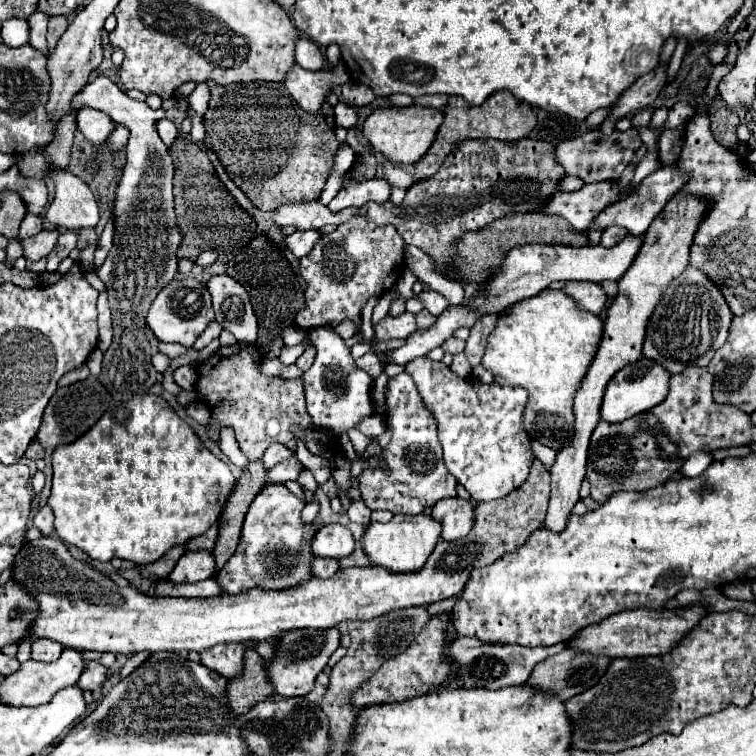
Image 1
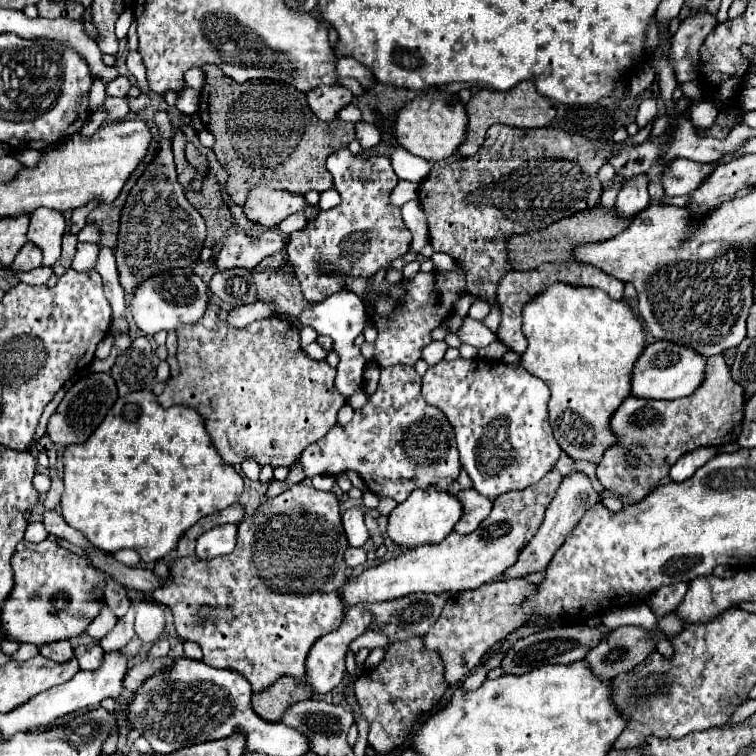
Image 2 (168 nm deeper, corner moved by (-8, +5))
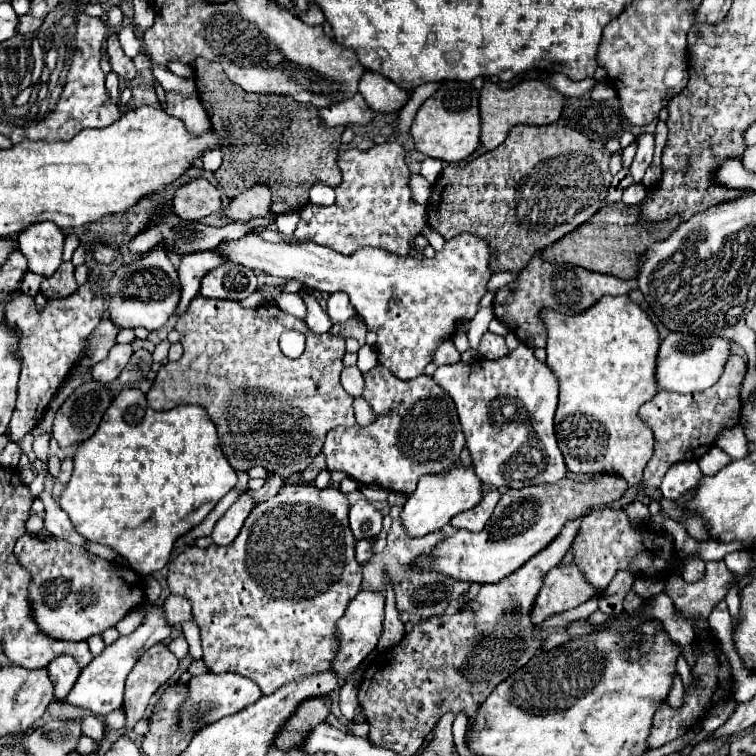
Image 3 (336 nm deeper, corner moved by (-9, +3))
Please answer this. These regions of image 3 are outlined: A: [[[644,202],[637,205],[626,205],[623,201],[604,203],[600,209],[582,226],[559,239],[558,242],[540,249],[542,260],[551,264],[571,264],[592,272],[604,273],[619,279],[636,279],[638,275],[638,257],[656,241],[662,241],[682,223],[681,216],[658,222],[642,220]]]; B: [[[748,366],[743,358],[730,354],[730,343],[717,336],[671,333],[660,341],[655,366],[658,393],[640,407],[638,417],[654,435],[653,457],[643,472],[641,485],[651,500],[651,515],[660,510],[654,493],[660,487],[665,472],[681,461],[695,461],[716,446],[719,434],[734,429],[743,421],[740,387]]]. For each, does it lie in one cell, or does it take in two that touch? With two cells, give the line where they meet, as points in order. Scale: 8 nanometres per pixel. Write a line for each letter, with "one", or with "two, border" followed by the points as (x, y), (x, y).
A: one
B: two, border (730, 354), (716, 381), (704, 390), (690, 394), (658, 390)

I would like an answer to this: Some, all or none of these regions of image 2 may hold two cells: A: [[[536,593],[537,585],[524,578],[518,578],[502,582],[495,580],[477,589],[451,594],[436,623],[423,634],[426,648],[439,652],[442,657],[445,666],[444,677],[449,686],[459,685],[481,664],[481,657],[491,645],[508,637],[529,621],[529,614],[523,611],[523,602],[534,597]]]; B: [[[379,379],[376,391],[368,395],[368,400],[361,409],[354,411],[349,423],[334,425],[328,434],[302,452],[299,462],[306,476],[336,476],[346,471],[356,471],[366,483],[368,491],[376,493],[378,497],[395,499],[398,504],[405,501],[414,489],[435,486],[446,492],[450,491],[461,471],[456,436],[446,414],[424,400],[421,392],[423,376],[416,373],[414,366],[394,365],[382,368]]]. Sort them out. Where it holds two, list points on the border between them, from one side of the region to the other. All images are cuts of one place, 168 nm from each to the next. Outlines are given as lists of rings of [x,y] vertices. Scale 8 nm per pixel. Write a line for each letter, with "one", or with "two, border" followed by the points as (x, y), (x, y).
A: one
B: one

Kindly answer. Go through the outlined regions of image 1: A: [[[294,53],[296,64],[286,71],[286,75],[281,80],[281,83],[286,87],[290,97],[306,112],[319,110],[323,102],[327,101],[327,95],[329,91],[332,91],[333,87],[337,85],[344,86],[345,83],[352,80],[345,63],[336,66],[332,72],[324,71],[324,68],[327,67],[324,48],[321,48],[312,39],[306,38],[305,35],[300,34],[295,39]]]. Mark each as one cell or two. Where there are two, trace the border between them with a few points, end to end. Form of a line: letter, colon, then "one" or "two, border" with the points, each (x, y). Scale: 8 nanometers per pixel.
A: two, border (296, 64), (305, 69), (323, 69)

